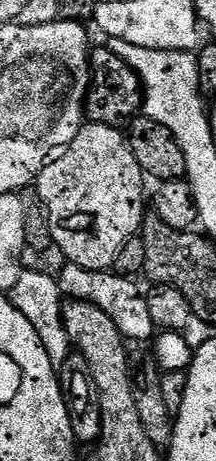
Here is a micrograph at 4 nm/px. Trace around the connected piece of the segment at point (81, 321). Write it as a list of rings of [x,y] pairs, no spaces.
[[[69,300],[63,306],[62,316],[69,342],[74,346],[77,354],[85,357],[88,364],[92,389],[94,394],[96,393],[94,401],[100,408],[100,417],[106,417],[106,411],[112,411],[112,419],[116,417],[114,411],[142,413],[141,406],[137,404],[136,393],[132,390],[132,373],[128,370],[126,338],[119,333],[110,316],[90,302],[75,300]]]

